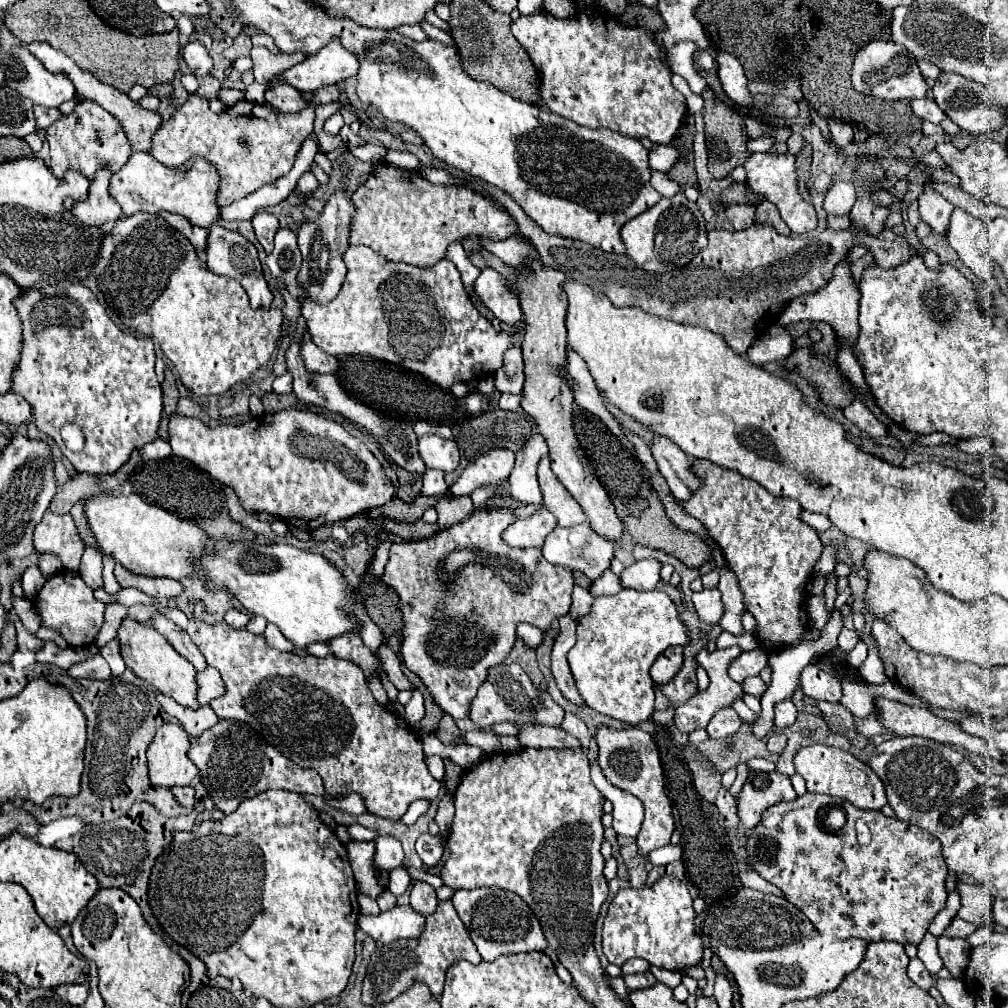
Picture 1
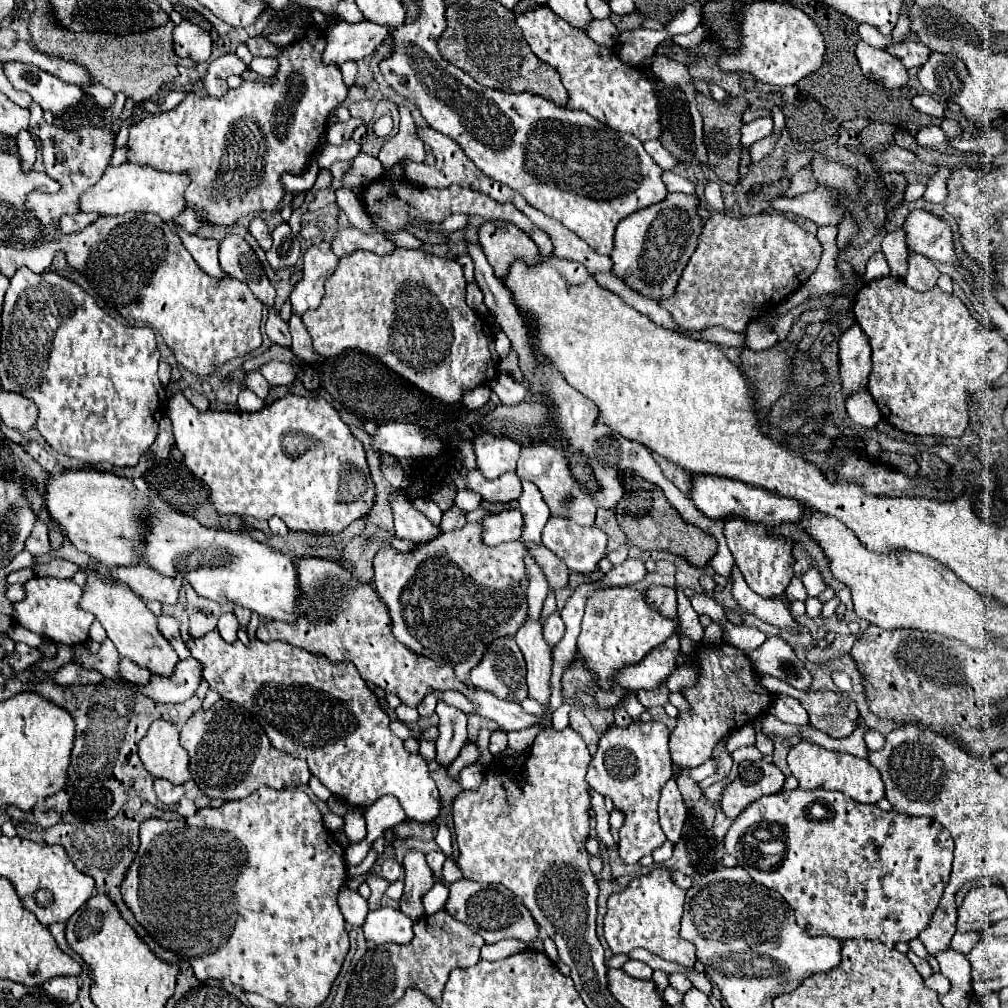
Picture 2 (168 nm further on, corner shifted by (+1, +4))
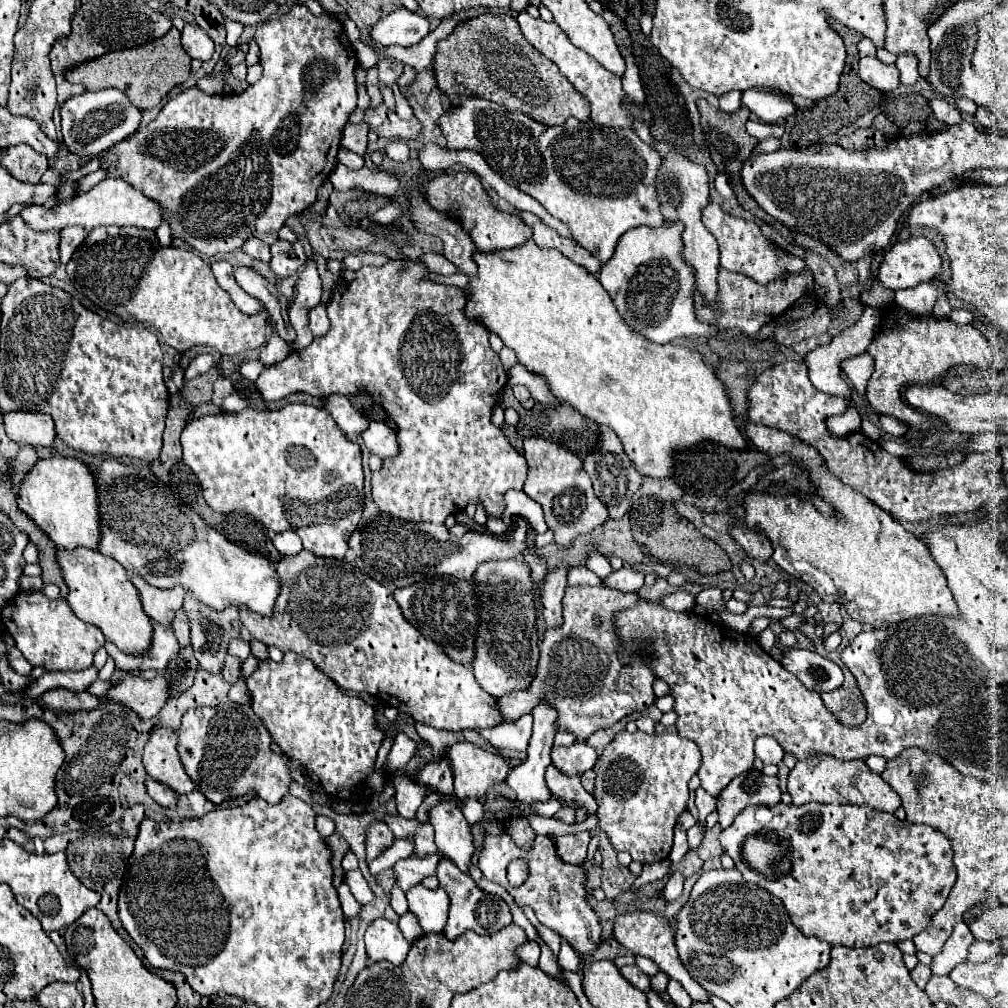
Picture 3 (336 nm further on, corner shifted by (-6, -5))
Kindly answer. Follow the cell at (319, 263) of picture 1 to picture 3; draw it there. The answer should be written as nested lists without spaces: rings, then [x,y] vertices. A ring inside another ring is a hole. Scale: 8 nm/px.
[[[318,305],[310,311],[310,331],[314,337],[324,337],[330,329],[330,319],[326,315],[326,305]]]

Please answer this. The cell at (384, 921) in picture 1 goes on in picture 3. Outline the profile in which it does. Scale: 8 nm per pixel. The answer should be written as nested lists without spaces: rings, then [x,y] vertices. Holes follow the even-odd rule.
[[[388,919],[372,921],[364,933],[364,943],[368,959],[390,961],[392,965],[402,965],[410,949],[410,943],[406,943],[398,925]]]

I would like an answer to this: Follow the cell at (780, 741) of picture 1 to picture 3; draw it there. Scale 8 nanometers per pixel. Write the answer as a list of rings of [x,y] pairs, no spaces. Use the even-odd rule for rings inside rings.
[[[758,737],[756,741],[756,757],[762,763],[774,763],[778,765],[784,757],[784,749],[778,745],[774,737]]]

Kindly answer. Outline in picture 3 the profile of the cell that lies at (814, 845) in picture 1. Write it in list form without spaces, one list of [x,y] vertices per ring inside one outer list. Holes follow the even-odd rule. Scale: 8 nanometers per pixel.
[[[778,803],[770,809],[772,819],[768,823],[758,821],[756,811],[758,807],[746,807],[738,813],[734,823],[722,829],[720,845],[734,859],[736,869],[746,881],[760,885],[784,903],[790,921],[802,933],[818,937],[830,945],[872,947],[884,941],[896,943],[912,939],[930,923],[930,917],[942,909],[956,881],[950,843],[938,829],[934,831],[928,825],[898,821],[892,813],[866,805],[806,803],[794,807]],[[762,833],[772,833],[778,841],[764,841],[760,839]]]

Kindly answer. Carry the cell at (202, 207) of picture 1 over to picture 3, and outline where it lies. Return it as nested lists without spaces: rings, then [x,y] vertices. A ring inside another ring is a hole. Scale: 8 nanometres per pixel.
[[[104,179],[96,187],[92,187],[88,193],[80,193],[50,209],[42,205],[28,205],[20,211],[20,217],[34,231],[60,231],[72,225],[78,225],[86,231],[98,225],[122,225],[122,227],[128,225],[138,229],[156,229],[162,223],[160,209],[154,205],[154,201],[138,193],[132,185],[126,185],[124,181],[118,181],[118,179]]]

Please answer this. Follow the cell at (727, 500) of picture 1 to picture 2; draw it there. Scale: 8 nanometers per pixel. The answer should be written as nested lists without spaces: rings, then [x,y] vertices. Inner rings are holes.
[[[739,516],[723,518],[723,534],[735,558],[735,564],[741,570],[745,582],[751,586],[751,590],[763,598],[781,596],[789,586],[789,580],[793,578],[793,540],[785,536],[775,536],[773,526],[749,522]]]

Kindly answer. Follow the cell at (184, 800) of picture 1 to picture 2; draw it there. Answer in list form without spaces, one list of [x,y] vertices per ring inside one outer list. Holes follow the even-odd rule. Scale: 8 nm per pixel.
[[[155,780],[155,792],[163,804],[177,804],[185,796],[185,786],[175,786],[167,780]]]

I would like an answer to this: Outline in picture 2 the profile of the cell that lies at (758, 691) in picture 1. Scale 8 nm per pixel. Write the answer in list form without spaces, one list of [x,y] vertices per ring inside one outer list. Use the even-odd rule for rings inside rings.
[[[761,674],[759,682],[765,684],[765,688],[769,688],[773,694],[789,694],[801,700],[811,724],[833,738],[847,738],[857,726],[857,706],[851,698],[847,698],[845,692],[801,692],[779,678]]]

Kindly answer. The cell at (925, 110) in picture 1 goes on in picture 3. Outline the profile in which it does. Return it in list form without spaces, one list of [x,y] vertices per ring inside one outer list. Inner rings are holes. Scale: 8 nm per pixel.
[[[932,99],[930,101],[930,107],[932,107],[932,113],[938,121],[946,123],[946,125],[958,125],[962,121],[962,115],[956,107],[952,107],[948,101],[944,99]]]

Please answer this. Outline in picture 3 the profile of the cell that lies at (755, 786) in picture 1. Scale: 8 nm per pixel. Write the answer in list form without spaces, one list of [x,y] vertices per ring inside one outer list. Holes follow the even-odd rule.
[[[750,769],[734,777],[718,795],[720,825],[730,827],[734,817],[748,805],[772,807],[780,801],[778,779],[768,777],[758,769]]]

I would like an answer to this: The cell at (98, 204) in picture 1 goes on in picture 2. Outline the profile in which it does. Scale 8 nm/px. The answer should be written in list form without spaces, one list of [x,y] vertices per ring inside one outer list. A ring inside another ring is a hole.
[[[79,212],[73,216],[65,214],[59,220],[59,228],[63,234],[75,234],[75,232],[81,232],[83,228],[87,228],[89,224],[93,224],[97,218],[101,218],[101,214],[97,214],[97,212]]]

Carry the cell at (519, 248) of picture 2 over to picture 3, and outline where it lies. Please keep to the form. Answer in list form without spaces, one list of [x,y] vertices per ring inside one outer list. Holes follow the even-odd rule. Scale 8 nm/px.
[[[472,171],[434,177],[424,185],[424,193],[430,207],[456,219],[480,251],[518,247],[532,237],[530,227],[520,217],[506,211],[498,211],[498,207],[488,199],[488,193],[484,191],[480,179]]]

